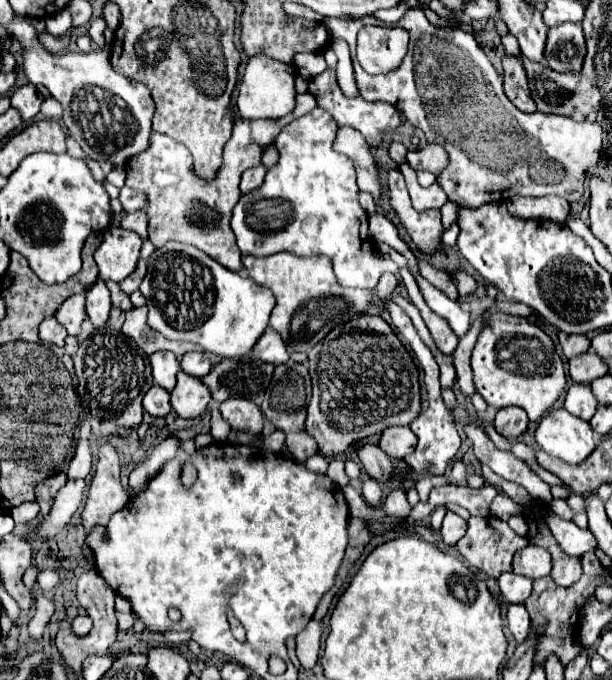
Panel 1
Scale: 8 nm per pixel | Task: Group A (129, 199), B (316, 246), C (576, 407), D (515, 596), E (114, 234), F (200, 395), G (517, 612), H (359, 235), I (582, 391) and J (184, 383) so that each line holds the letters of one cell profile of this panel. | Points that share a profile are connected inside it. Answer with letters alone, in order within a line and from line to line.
A
B H
C I
D
E
F J
G

